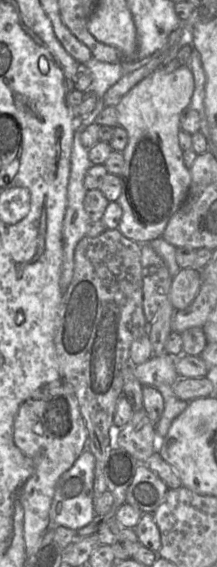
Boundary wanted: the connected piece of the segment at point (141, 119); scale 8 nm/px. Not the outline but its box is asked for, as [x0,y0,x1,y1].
[116,66,194,243]

